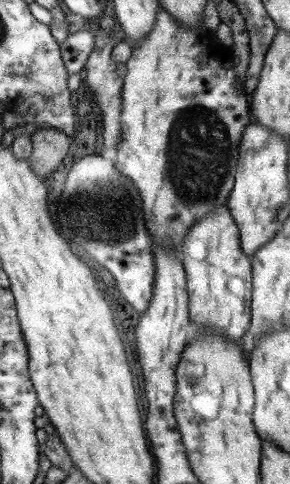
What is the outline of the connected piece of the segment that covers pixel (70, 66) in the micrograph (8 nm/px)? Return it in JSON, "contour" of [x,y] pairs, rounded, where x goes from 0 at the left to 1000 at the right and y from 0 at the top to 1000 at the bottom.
{"contour":[[[300,62],[262,66],[207,93],[210,120],[238,157],[283,153],[297,126],[317,110],[321,74]]]}

